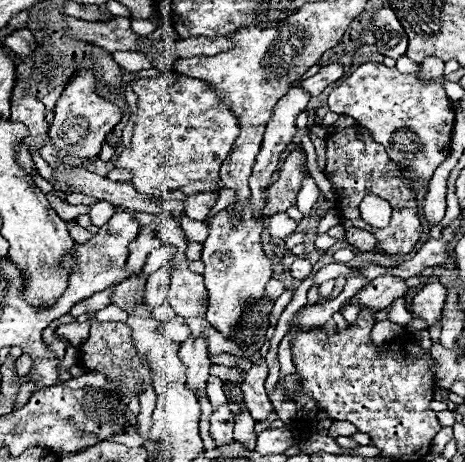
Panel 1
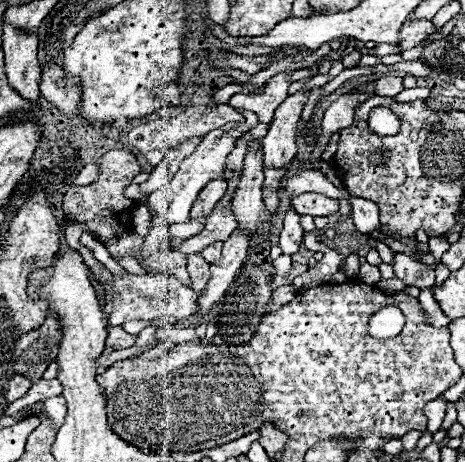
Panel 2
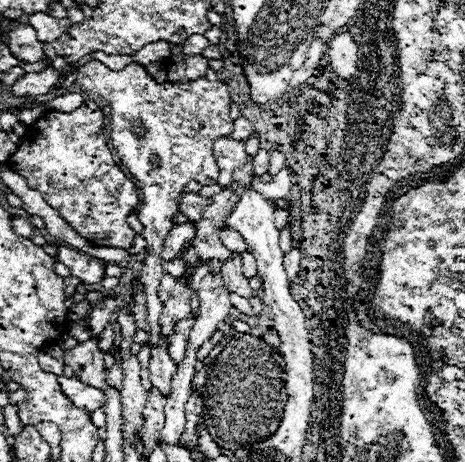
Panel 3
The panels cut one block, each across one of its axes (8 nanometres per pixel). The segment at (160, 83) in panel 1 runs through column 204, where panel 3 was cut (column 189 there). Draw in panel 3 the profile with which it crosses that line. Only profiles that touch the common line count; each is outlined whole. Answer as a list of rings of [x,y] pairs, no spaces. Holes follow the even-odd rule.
[[[92,60],[92,62],[88,62],[79,68],[78,84],[85,88],[86,91],[102,94],[102,98],[106,98],[110,102],[110,106],[112,106],[110,142],[116,148],[116,152],[120,154],[120,160],[126,164],[126,168],[142,184],[142,204],[138,206],[138,218],[140,218],[140,222],[144,226],[144,230],[140,234],[146,238],[148,246],[146,246],[146,260],[144,260],[144,268],[140,272],[140,280],[142,280],[142,284],[146,284],[144,294],[148,298],[148,312],[150,312],[150,342],[154,346],[152,360],[150,360],[150,382],[164,396],[170,396],[170,384],[172,384],[172,376],[176,372],[176,364],[168,356],[168,346],[160,340],[158,318],[160,318],[160,312],[162,312],[162,302],[158,300],[158,294],[156,294],[160,278],[164,274],[160,252],[164,248],[164,240],[166,240],[168,232],[174,226],[172,218],[180,212],[178,210],[178,200],[184,194],[186,182],[196,180],[196,182],[204,184],[204,186],[216,184],[218,164],[216,164],[216,156],[214,156],[214,142],[218,138],[222,138],[222,136],[228,136],[234,130],[234,120],[228,114],[230,94],[228,94],[226,84],[220,82],[220,80],[210,82],[206,78],[198,78],[198,80],[186,82],[186,84],[166,82],[166,84],[160,86],[150,78],[150,74],[140,64],[128,64],[124,70],[114,72],[114,70],[106,68],[98,60]]]

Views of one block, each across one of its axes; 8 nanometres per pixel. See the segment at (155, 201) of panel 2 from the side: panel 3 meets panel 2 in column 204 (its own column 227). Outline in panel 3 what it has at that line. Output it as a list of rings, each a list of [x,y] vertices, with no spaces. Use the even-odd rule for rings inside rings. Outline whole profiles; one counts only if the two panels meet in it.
[[[230,136],[216,140],[214,154],[220,170],[220,176],[218,176],[220,186],[228,186],[232,182],[232,168],[238,168],[248,160],[248,154],[244,148],[246,148],[246,142],[238,142]]]

